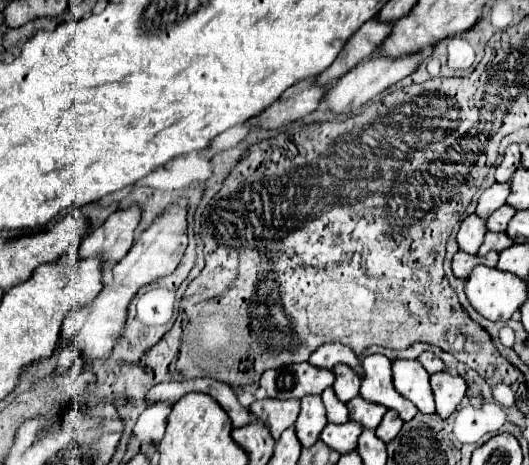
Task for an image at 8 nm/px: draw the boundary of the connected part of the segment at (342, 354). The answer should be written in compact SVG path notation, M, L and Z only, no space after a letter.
M337 342L319 346L319 348L311 354L309 362L311 362L313 366L321 366L321 368L325 368L325 370L333 370L337 364L347 364L347 366L349 366L351 370L355 370L361 378L365 376L363 370L361 370L361 362L359 362L357 356L353 354L353 350L347 348L347 346L343 346L343 344L337 344Z

